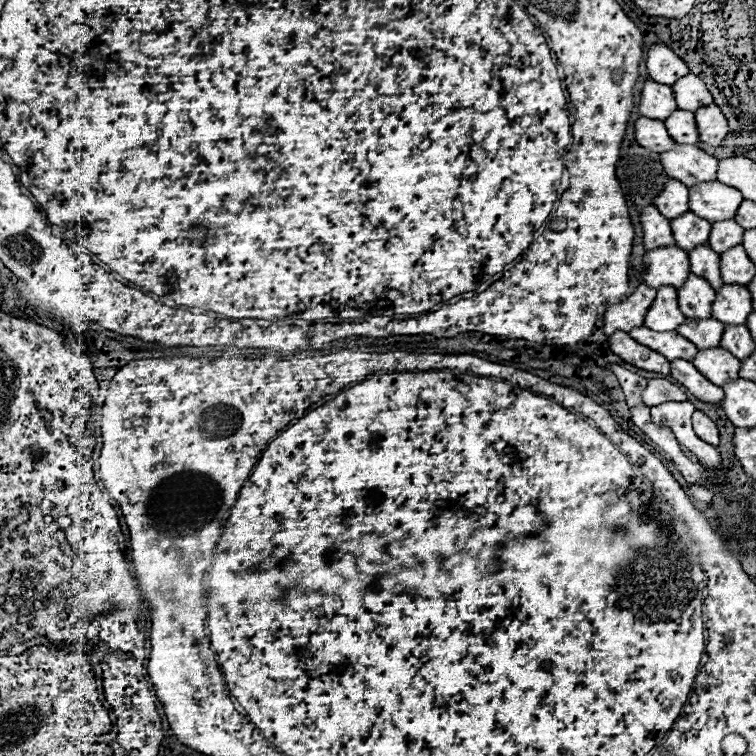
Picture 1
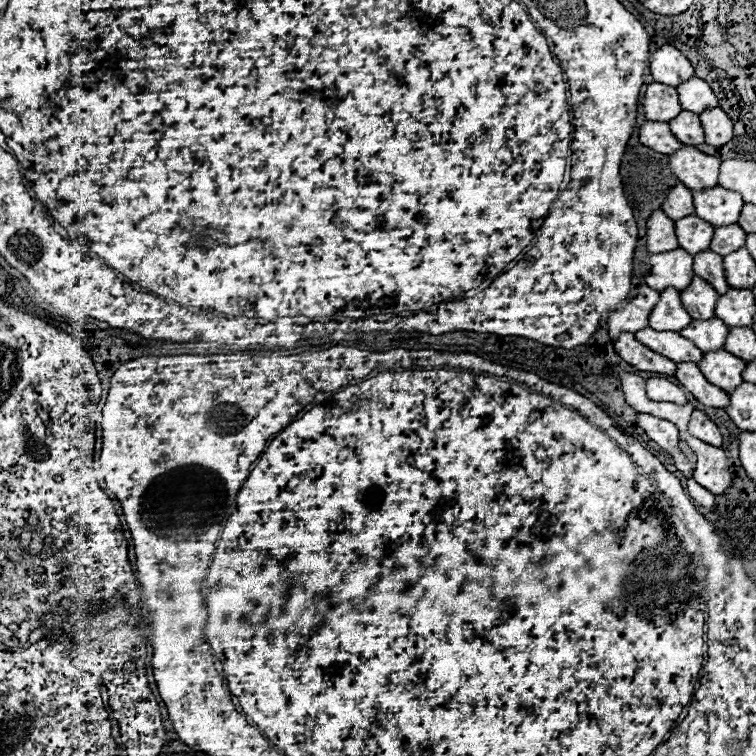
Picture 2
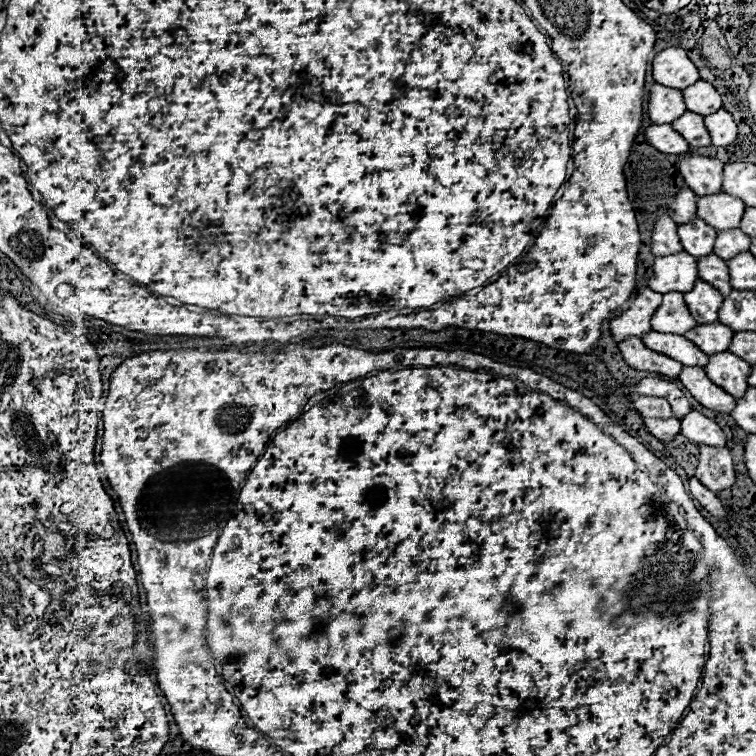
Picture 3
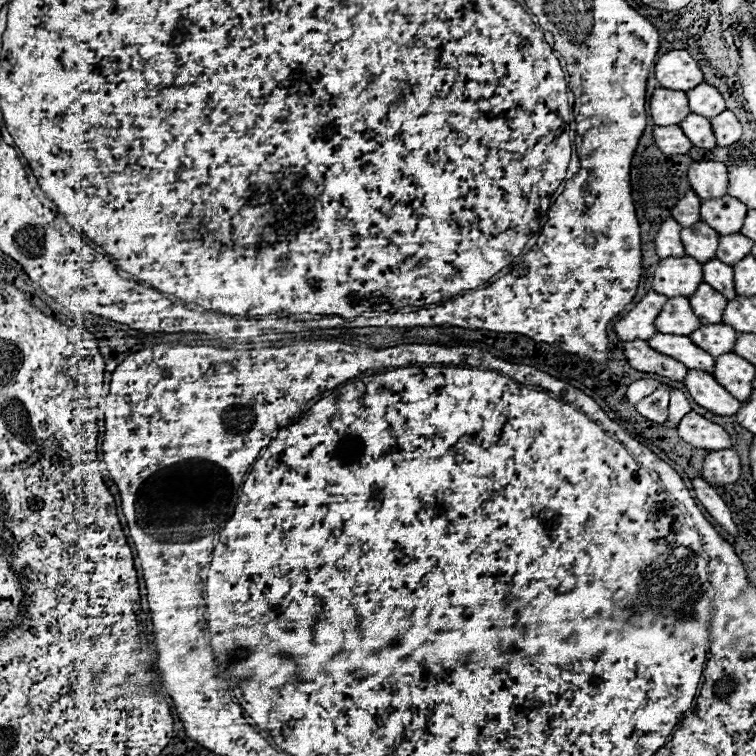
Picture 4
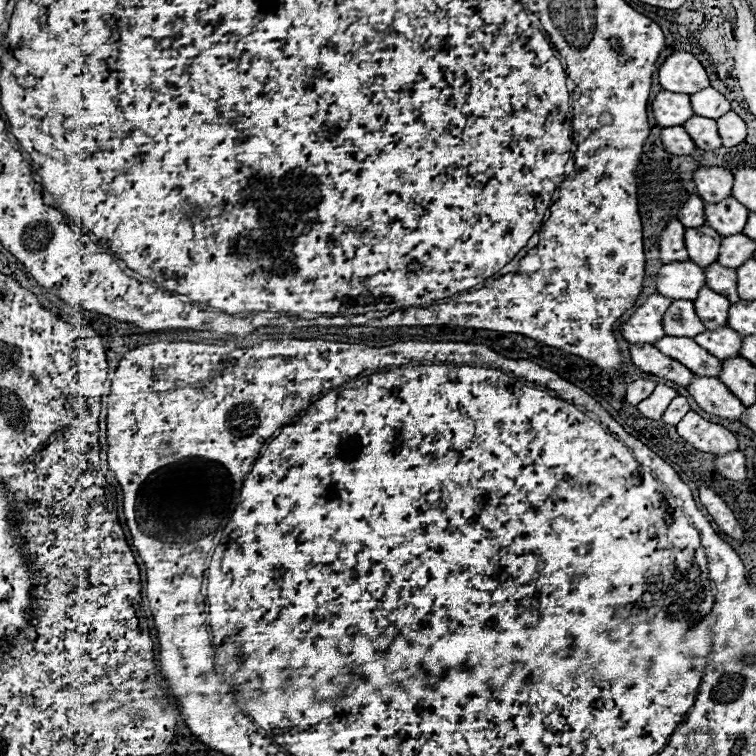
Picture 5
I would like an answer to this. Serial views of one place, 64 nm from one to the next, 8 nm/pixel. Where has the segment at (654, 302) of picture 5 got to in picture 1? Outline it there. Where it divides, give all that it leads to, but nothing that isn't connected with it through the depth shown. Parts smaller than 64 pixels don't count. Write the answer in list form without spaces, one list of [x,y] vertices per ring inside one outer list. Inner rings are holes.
[[[640,284],[636,292],[620,304],[614,304],[604,314],[604,332],[610,336],[616,330],[630,332],[632,328],[638,328],[644,324],[644,316],[652,302],[656,300],[656,290],[650,290],[650,286]]]

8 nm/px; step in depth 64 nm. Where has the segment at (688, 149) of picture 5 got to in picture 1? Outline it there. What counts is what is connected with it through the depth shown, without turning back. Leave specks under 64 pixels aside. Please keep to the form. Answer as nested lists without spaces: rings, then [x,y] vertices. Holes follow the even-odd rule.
[[[642,116],[642,118],[638,118],[634,130],[636,130],[638,144],[642,144],[648,150],[662,152],[662,150],[672,150],[676,146],[676,142],[670,138],[664,122],[660,122],[660,120]]]

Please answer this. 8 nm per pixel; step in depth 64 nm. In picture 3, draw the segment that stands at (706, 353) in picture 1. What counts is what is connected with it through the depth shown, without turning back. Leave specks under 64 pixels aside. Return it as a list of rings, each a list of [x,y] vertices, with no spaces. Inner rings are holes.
[[[712,354],[710,364],[704,366],[708,378],[724,388],[734,398],[742,398],[746,392],[746,378],[750,376],[752,366],[748,362],[742,362],[742,358],[734,358],[734,354]]]

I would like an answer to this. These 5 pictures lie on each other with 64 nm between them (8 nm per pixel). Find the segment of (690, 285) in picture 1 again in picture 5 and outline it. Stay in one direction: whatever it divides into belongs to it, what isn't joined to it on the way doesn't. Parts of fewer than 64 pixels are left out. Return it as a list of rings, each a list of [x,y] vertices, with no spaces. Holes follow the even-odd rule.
[[[704,286],[698,294],[698,298],[694,300],[696,312],[700,316],[700,320],[704,322],[704,326],[708,330],[716,330],[726,326],[726,318],[728,318],[728,310],[730,310],[730,302],[722,296],[712,292],[708,286]]]

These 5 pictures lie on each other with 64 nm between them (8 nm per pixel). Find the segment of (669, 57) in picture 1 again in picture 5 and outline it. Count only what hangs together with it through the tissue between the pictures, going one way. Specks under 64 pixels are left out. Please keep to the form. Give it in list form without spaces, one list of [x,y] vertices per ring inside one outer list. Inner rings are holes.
[[[674,52],[666,58],[660,66],[658,78],[664,90],[682,94],[696,94],[698,90],[710,86],[704,66],[690,52]]]

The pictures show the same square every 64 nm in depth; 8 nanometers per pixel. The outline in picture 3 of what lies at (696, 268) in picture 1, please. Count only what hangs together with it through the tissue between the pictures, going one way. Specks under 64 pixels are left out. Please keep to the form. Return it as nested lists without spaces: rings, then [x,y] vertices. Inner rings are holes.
[[[710,254],[706,258],[698,260],[698,276],[712,284],[718,292],[722,292],[724,296],[728,296],[732,292],[730,286],[730,272],[728,272],[728,264],[726,260],[718,258],[716,254]]]

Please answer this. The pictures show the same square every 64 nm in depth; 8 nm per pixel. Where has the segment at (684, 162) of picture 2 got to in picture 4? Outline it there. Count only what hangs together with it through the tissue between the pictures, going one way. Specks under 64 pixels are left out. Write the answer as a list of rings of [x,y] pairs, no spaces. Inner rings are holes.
[[[698,160],[688,170],[688,180],[692,190],[700,198],[722,198],[728,190],[728,170],[724,170],[722,162],[706,162]]]

